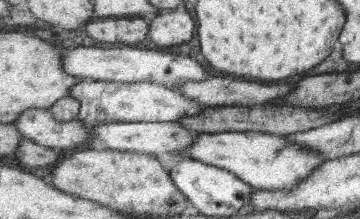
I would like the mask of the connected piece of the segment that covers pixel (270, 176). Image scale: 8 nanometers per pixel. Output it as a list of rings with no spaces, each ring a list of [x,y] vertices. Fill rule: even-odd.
[[[259,131],[202,133],[198,141],[188,150],[184,157],[192,157],[207,162],[208,165],[227,169],[256,190],[262,191],[278,189],[292,191],[298,187],[298,181],[308,179],[314,173],[314,169],[318,169],[327,160],[314,148],[288,140],[288,136]]]

